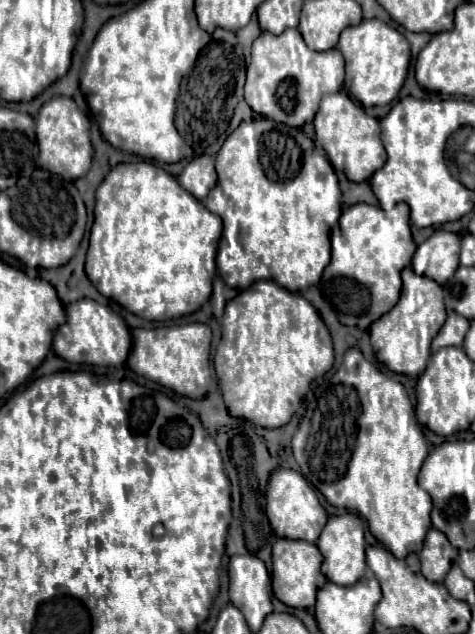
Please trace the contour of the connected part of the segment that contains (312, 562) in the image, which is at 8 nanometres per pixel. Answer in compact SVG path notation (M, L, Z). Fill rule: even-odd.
M277 539L273 545L273 593L275 597L289 607L301 607L301 609L313 607L317 591L327 583L327 579L319 571L321 561L323 561L323 555L317 549L317 545L307 543L307 541Z

